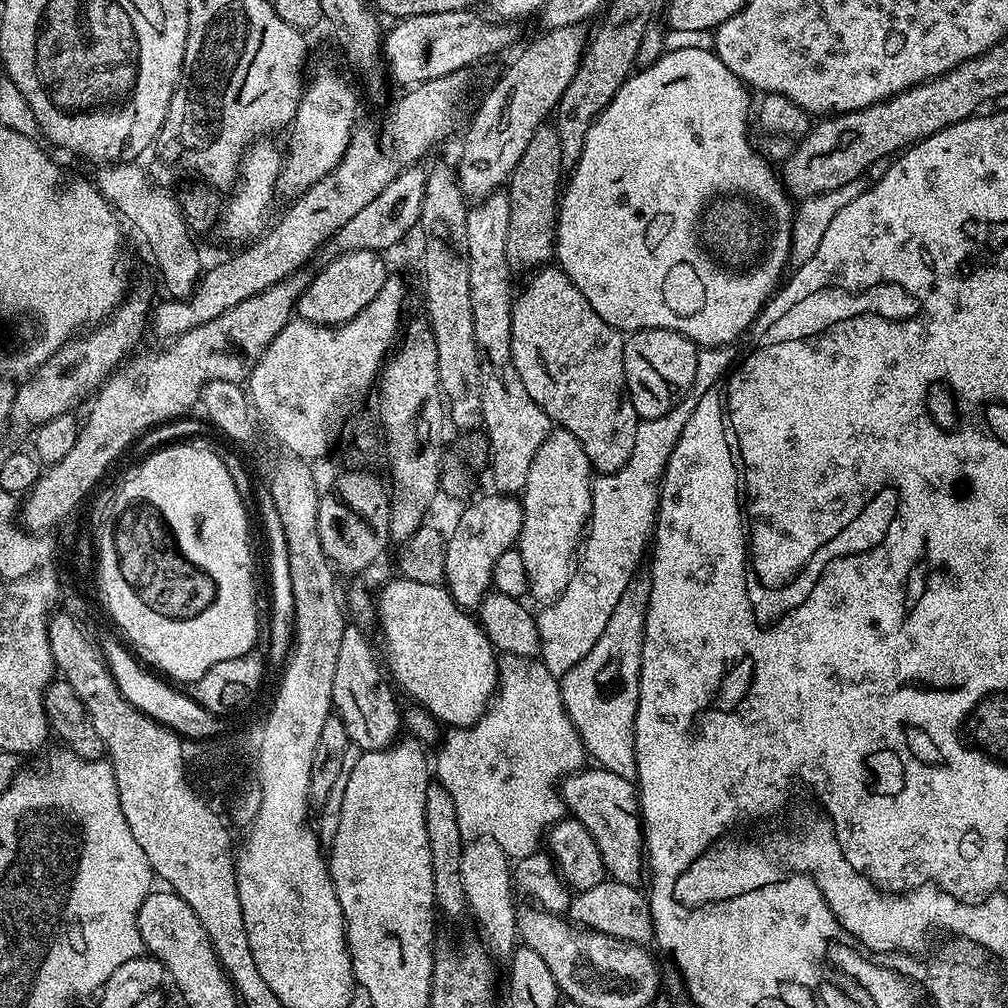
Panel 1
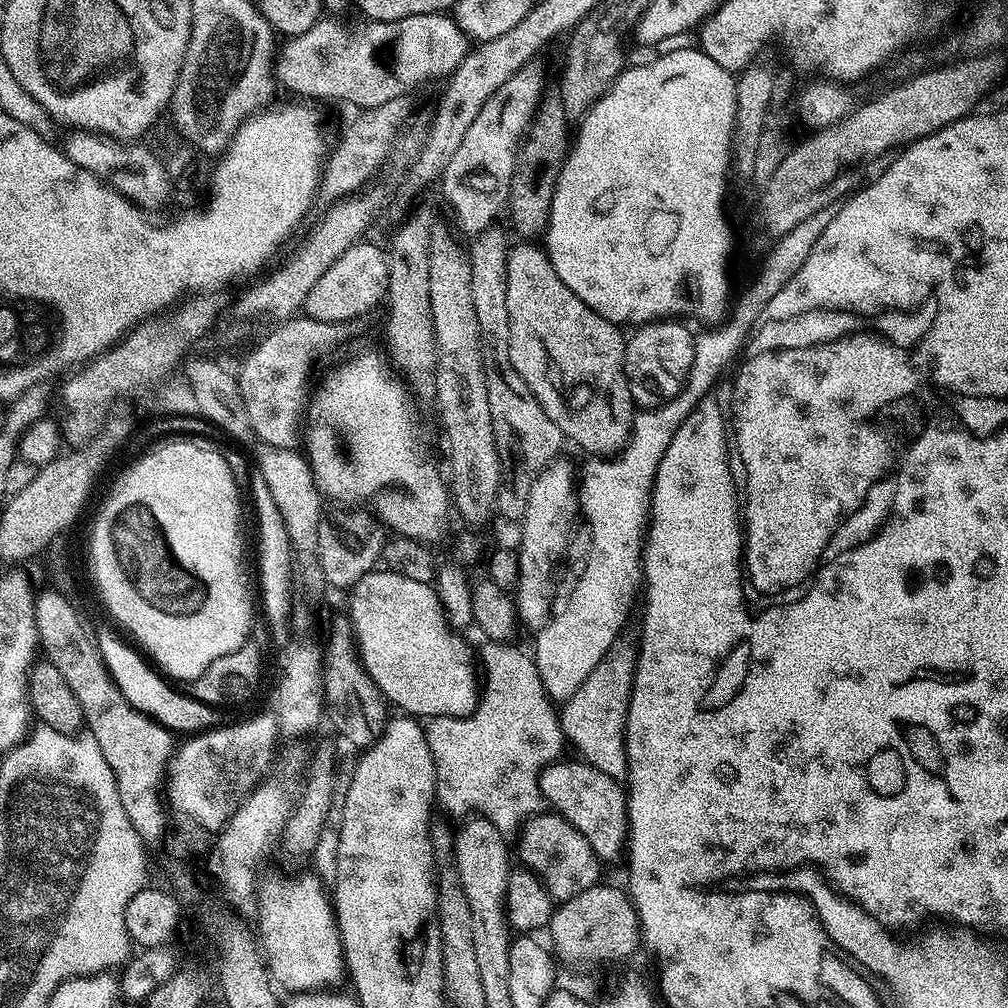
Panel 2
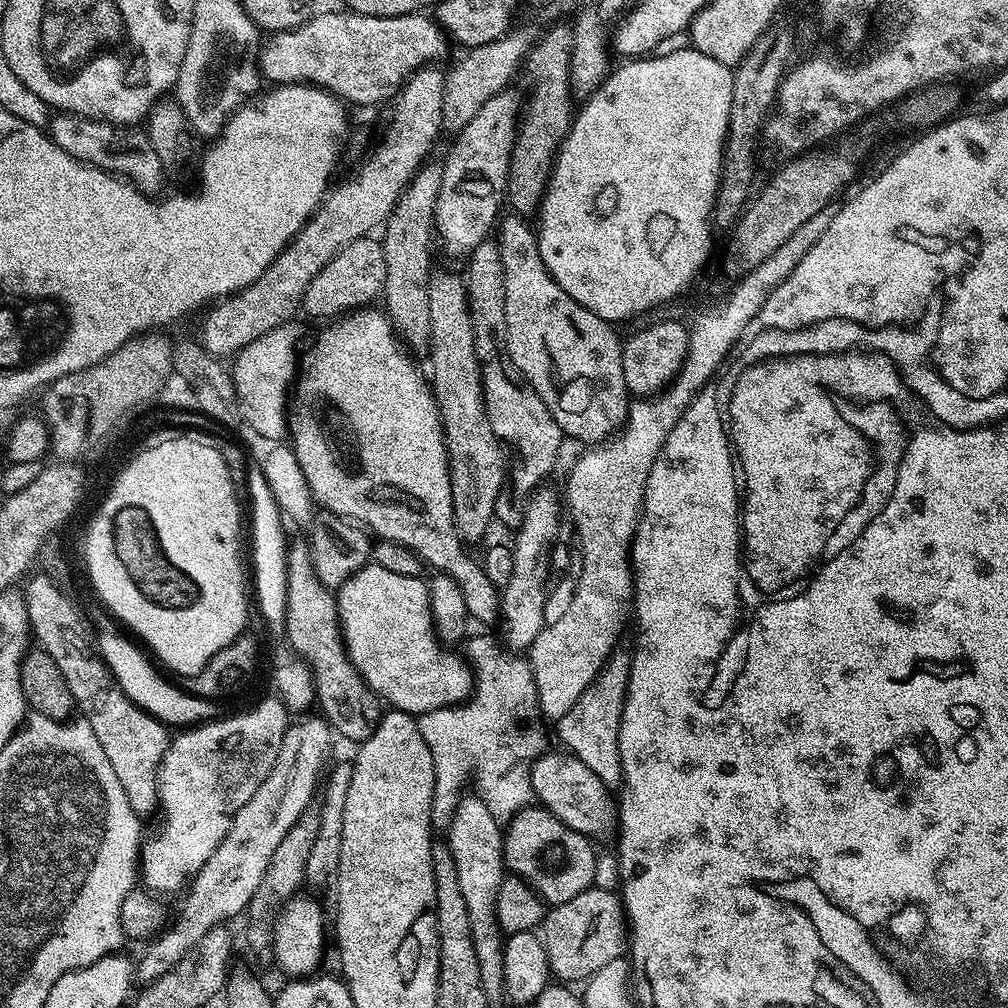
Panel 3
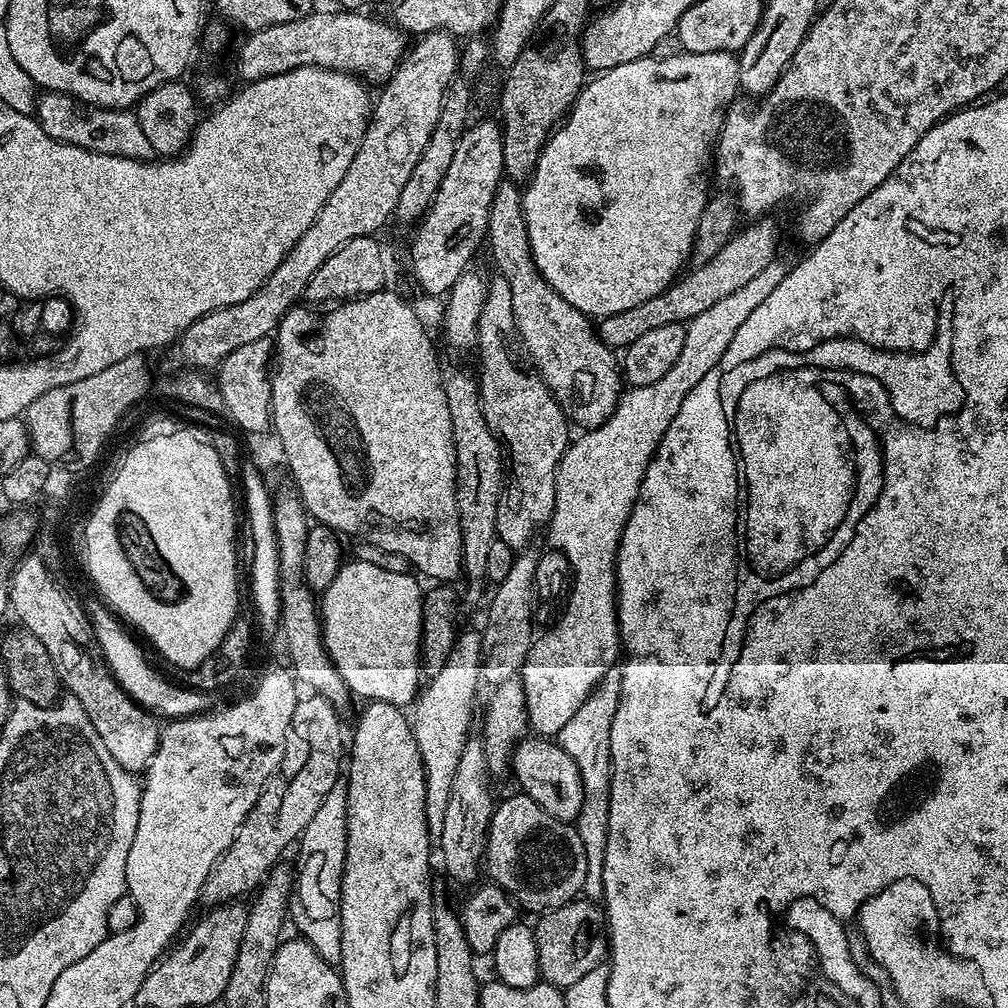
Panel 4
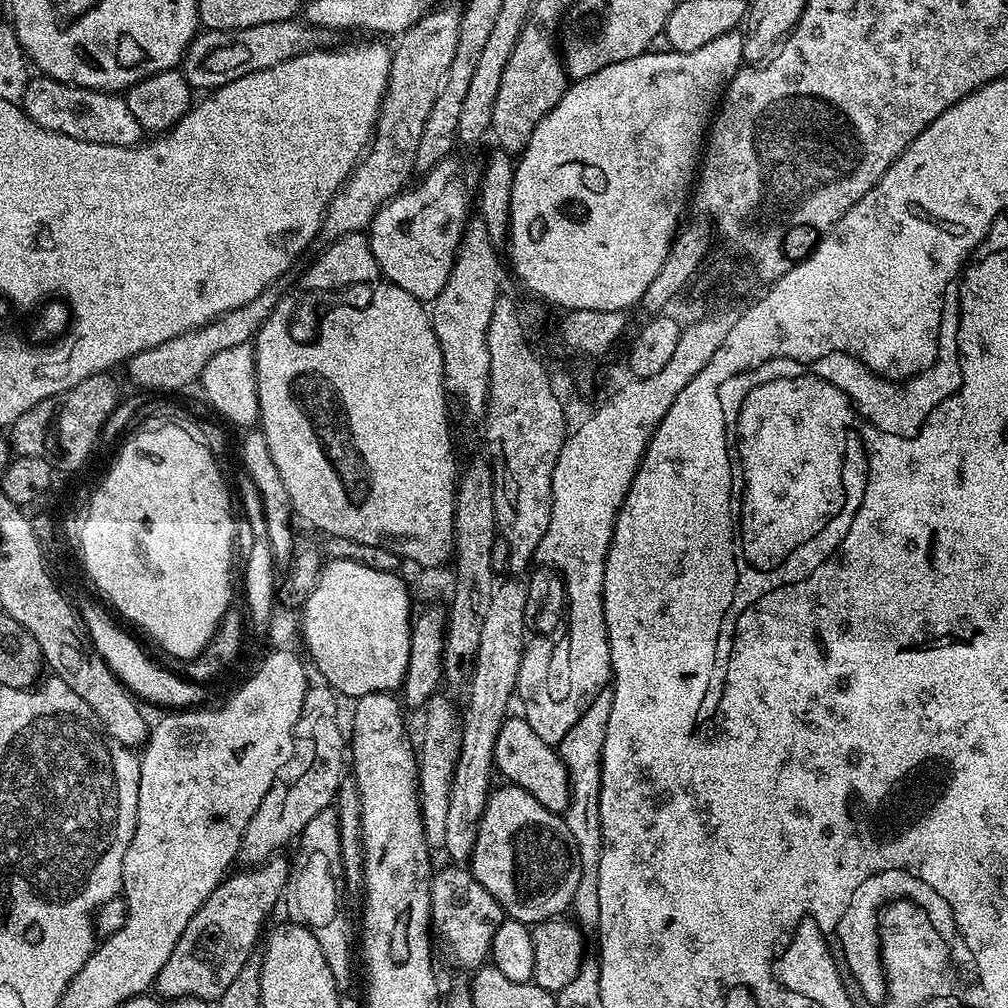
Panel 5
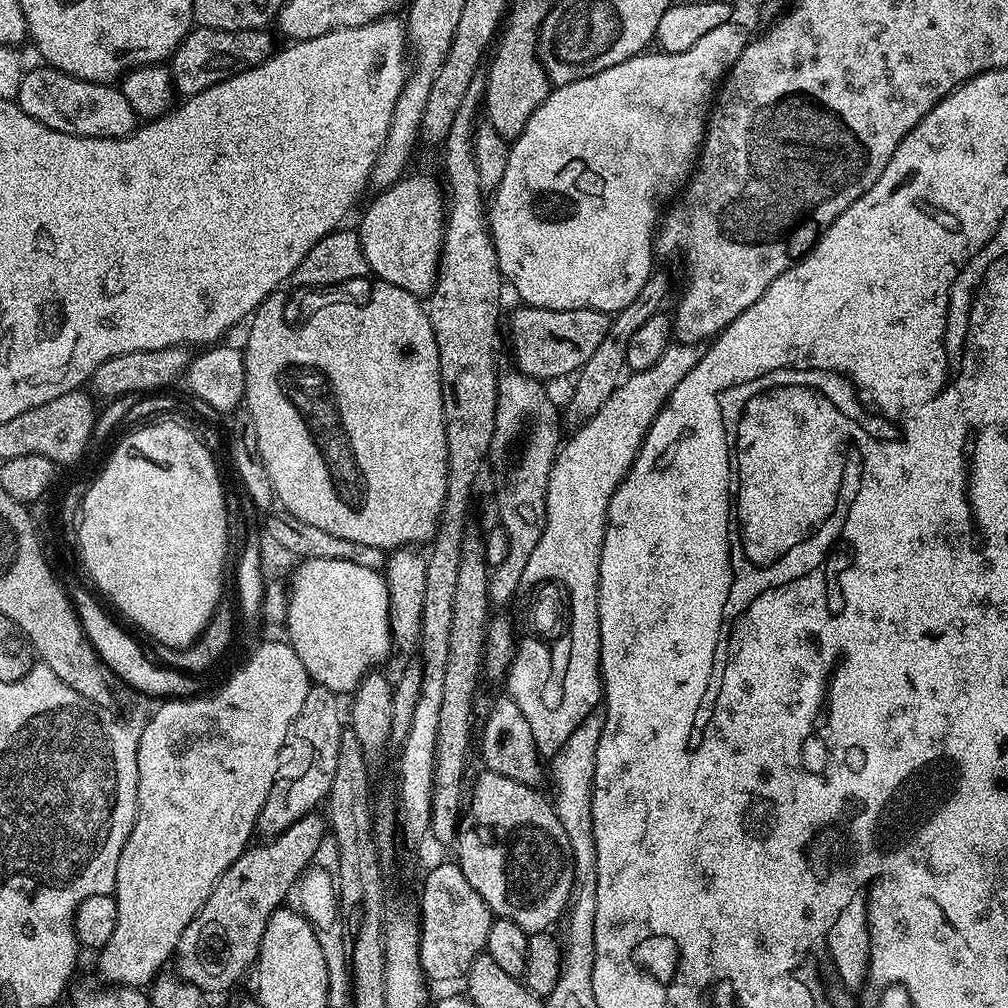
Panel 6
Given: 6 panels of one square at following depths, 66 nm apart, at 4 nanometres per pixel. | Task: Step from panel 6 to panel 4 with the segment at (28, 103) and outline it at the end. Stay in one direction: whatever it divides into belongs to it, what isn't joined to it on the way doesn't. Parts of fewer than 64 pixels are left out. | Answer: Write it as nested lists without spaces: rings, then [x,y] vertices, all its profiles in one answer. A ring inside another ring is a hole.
[[[41,91],[36,97],[36,120],[50,138],[73,144],[98,154],[110,154],[135,160],[153,159],[149,139],[142,134],[135,111],[127,108],[100,108],[97,104],[84,104],[70,94]]]

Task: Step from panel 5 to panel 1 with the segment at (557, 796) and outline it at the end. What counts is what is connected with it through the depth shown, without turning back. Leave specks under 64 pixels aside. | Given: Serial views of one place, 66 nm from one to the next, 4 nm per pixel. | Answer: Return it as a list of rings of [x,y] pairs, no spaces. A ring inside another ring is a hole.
[[[588,766],[564,777],[562,795],[565,809],[590,830],[590,838],[594,838],[594,846],[602,854],[605,873],[618,882],[639,885],[645,851],[637,785],[618,774],[610,774],[605,768]]]

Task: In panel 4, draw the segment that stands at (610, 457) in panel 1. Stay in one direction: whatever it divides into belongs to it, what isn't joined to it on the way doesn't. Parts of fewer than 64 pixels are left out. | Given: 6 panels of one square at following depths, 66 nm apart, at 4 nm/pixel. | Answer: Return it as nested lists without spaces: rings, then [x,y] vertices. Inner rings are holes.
[[[507,178],[501,179],[490,202],[486,248],[492,251],[492,260],[496,263],[495,271],[504,276],[506,286],[510,286],[516,335],[531,367],[540,375],[540,379],[544,381],[550,394],[558,402],[558,406],[575,427],[577,424],[580,430],[591,430],[602,426],[616,409],[622,391],[622,372],[618,367],[617,353],[600,341],[599,331],[594,327],[593,321],[574,306],[570,306],[570,302],[566,302],[566,298],[559,296],[536,271],[536,265],[532,263],[528,250],[528,230],[524,226],[522,192]]]

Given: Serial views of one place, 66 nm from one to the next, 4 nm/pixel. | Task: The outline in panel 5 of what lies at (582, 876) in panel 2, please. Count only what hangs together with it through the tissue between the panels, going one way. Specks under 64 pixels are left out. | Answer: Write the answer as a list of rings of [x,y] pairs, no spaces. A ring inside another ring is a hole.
[[[505,783],[503,787],[504,788],[497,787],[495,791],[489,795],[488,801],[486,802],[486,810],[480,819],[478,838],[474,842],[474,850],[470,857],[472,877],[482,886],[486,886],[486,890],[490,890],[490,894],[494,894],[498,906],[502,906],[502,910],[507,919],[517,920],[529,926],[535,926],[547,920],[555,920],[563,917],[572,907],[572,899],[578,890],[578,878],[582,878],[582,862],[578,858],[578,846],[574,842],[574,834],[570,834],[563,815],[546,810],[546,806],[542,806],[542,802],[538,802],[538,798],[534,798],[534,794],[526,794],[526,790],[522,790],[516,784]]]

